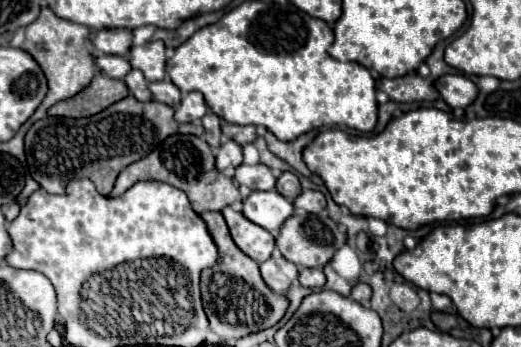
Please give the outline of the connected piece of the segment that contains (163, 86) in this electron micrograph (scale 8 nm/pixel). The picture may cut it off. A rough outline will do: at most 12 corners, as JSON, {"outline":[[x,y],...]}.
{"outline":[[169,81],[149,83],[153,97],[177,107],[181,91]]}

